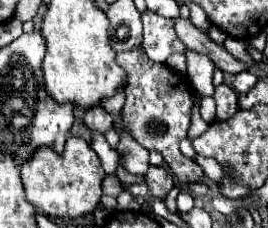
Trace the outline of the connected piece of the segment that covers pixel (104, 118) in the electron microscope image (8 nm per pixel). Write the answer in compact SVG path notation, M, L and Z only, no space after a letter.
M95 109L93 113L85 113L83 117L83 125L91 131L97 131L97 133L107 133L111 129L111 115L105 111L105 109Z

